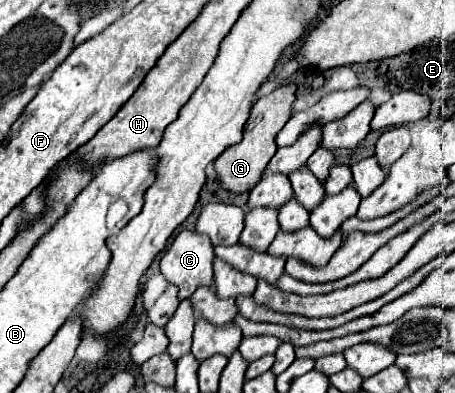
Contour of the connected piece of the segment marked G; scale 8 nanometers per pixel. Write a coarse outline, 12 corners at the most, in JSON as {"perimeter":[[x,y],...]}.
{"perimeter":[[296,85],[262,97],[244,139],[214,169],[222,189],[246,193],[276,153]]}

